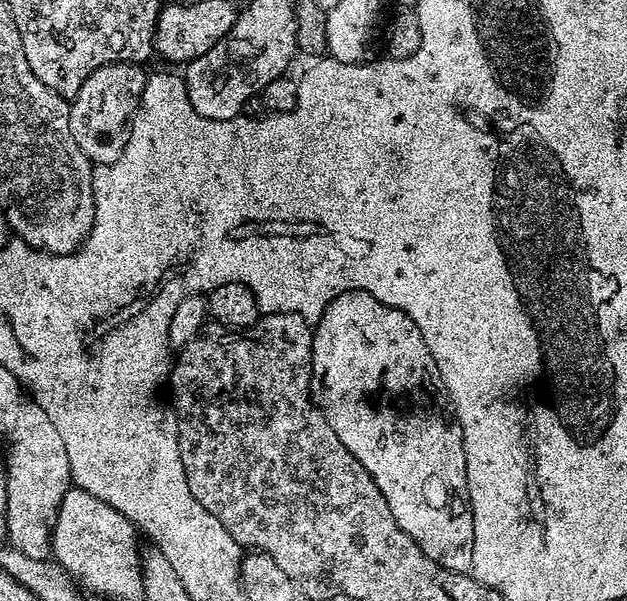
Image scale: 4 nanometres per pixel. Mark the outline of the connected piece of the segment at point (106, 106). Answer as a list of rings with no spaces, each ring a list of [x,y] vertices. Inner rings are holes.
[[[102,63],[91,69],[76,86],[76,93],[65,109],[66,134],[80,154],[95,155],[117,132],[122,132],[137,108],[146,72],[138,64]]]

